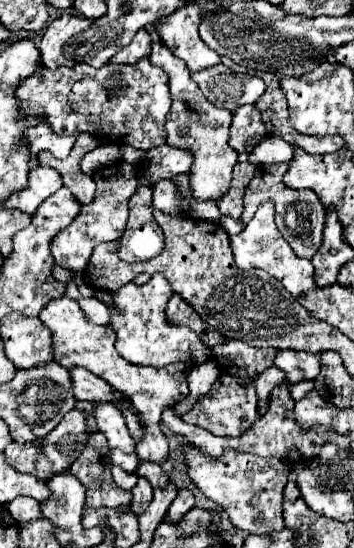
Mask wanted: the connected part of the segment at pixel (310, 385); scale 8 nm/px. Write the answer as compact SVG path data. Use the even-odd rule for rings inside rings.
M300 381L298 383L288 383L290 394L294 401L299 401L304 398L310 391L315 389L314 381Z

